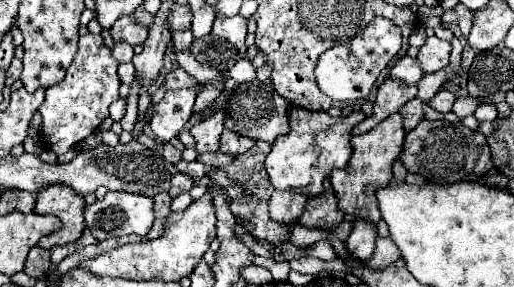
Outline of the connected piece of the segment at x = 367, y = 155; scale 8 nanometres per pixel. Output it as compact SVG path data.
M393 113L391 117L387 117L385 121L381 121L377 127L373 127L371 131L351 137L351 147L353 147L353 155L349 159L347 169L335 169L331 173L331 185L333 191L337 195L337 203L339 209L343 213L349 213L353 217L363 217L371 223L379 223L381 213L377 207L377 199L375 193L381 187L387 187L389 181L393 179L391 167L393 161L399 157L399 153L403 151L403 141L405 141L405 129L401 125L401 115Z

